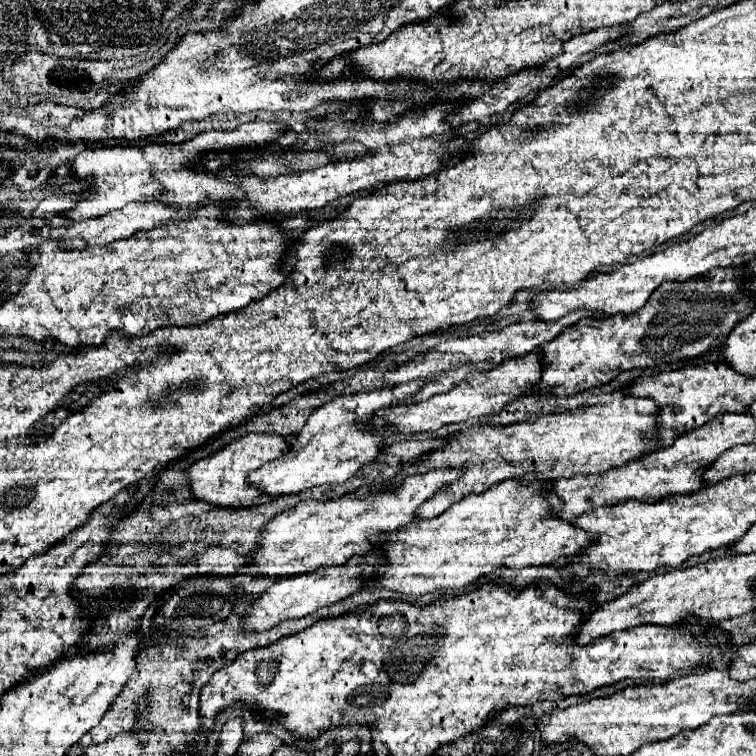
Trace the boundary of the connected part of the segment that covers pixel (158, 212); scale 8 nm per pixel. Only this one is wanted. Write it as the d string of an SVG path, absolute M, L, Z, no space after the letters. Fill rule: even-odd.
M132 202L128 206L124 206L122 210L116 210L116 212L110 212L106 216L100 216L96 220L86 220L86 222L66 222L66 224L60 224L60 226L54 226L52 224L44 224L46 228L50 228L52 232L52 238L56 238L58 242L64 244L64 248L84 248L84 246L92 246L92 244L100 244L100 246L106 246L114 240L120 240L120 238L128 238L132 236L134 232L138 230L150 230L158 224L170 224L170 222L182 222L182 220L188 220L188 216L192 214L192 208L170 208L170 206L160 206L160 202Z

